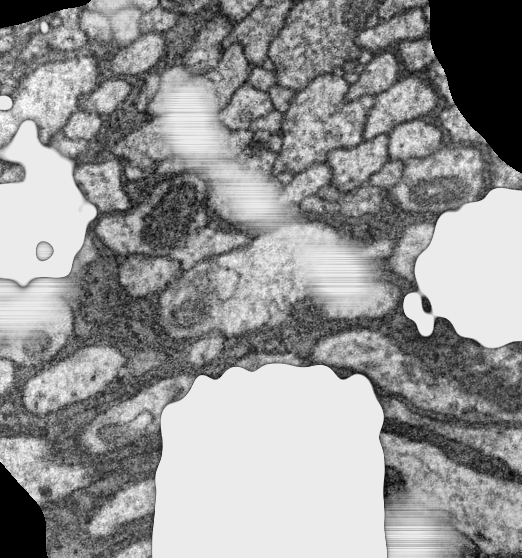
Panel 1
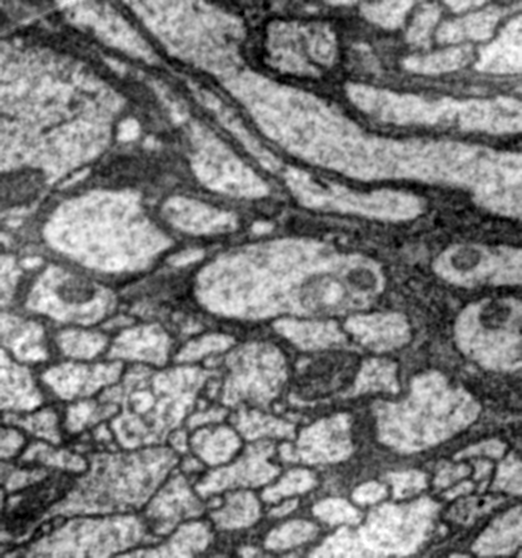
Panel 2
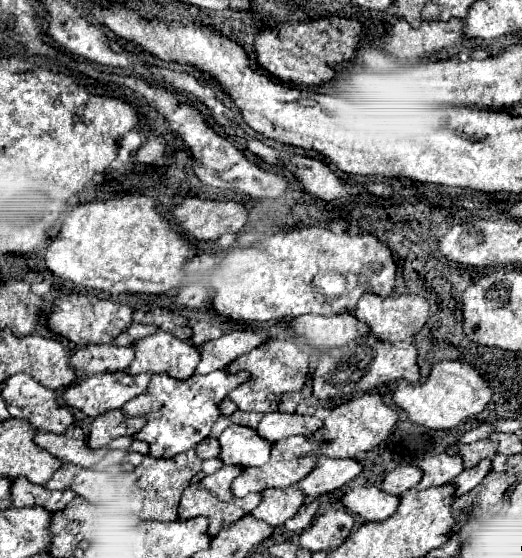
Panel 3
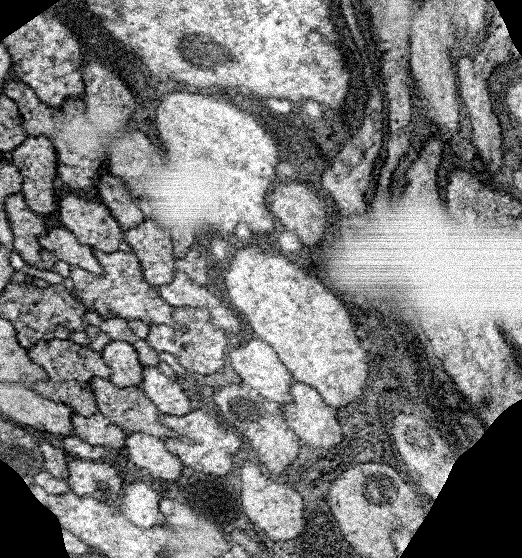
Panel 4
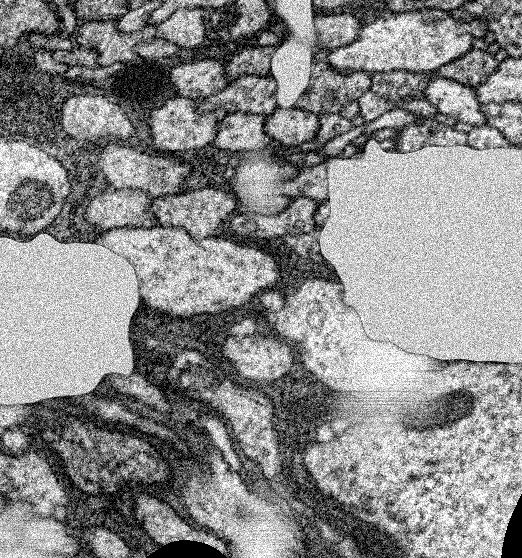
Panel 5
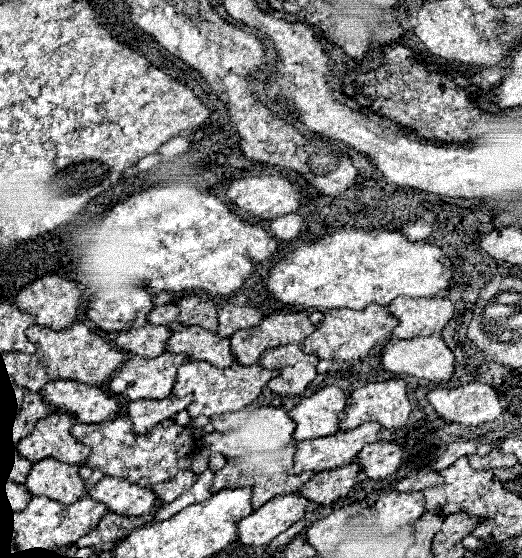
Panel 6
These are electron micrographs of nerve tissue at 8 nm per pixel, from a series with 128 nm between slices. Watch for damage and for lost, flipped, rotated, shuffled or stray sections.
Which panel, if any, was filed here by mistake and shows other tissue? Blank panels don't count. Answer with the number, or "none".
none

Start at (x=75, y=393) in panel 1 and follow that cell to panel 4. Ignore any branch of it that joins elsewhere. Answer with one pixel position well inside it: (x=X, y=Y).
(x=439, y=475)

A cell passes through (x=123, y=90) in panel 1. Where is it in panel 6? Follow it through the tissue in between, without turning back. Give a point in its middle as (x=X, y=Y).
(x=393, y=509)

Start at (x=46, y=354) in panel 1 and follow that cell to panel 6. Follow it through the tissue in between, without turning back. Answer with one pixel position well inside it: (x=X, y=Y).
(x=519, y=322)

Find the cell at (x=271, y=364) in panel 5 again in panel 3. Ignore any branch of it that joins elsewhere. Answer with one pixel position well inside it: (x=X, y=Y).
(x=206, y=220)

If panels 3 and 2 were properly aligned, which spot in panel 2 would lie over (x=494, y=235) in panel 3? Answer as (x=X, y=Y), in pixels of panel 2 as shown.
(x=497, y=262)

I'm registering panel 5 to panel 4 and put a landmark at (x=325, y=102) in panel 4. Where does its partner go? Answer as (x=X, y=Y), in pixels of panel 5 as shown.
(x=336, y=451)

